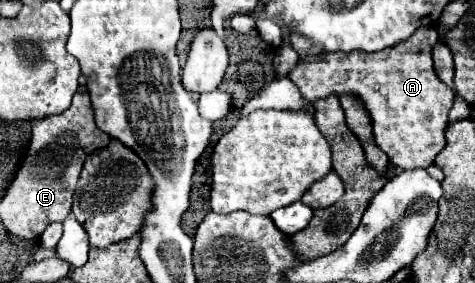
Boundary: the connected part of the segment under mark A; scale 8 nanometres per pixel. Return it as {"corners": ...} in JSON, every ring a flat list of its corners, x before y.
{"corners":[[420,28,412,34,412,38,384,48,380,52,332,52,324,56,304,56,288,78,298,86,300,94,308,102,316,102,320,98,328,98,330,94,356,94,362,100,371,116,373,136,376,144,388,154,394,166,404,170,408,168,428,168,434,164,434,158,446,145,445,131,448,126,448,112,452,108,454,92,440,82,432,66,432,46,438,42,436,28]]}

